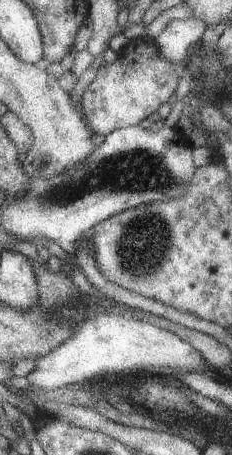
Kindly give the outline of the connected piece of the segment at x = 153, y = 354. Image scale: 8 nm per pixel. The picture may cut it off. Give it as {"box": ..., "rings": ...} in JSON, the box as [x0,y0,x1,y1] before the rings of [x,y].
{"box":[20,314,209,398],"rings":[[[102,314],[89,320],[81,319],[70,339],[48,355],[38,356],[33,365],[25,376],[28,386],[20,389],[26,398],[41,395],[45,391],[56,391],[58,387],[82,385],[86,381],[94,381],[114,372],[209,372],[209,367],[198,350],[176,334],[140,320],[110,314]]]}

